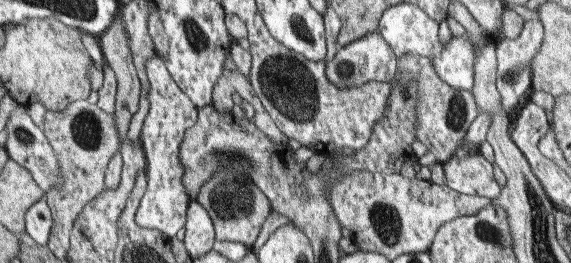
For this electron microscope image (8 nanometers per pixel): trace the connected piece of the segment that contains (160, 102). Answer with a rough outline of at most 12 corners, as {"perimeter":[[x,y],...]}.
{"perimeter":[[159,56],[139,140],[148,182],[136,211],[170,239],[190,199],[179,148],[198,107]]}

